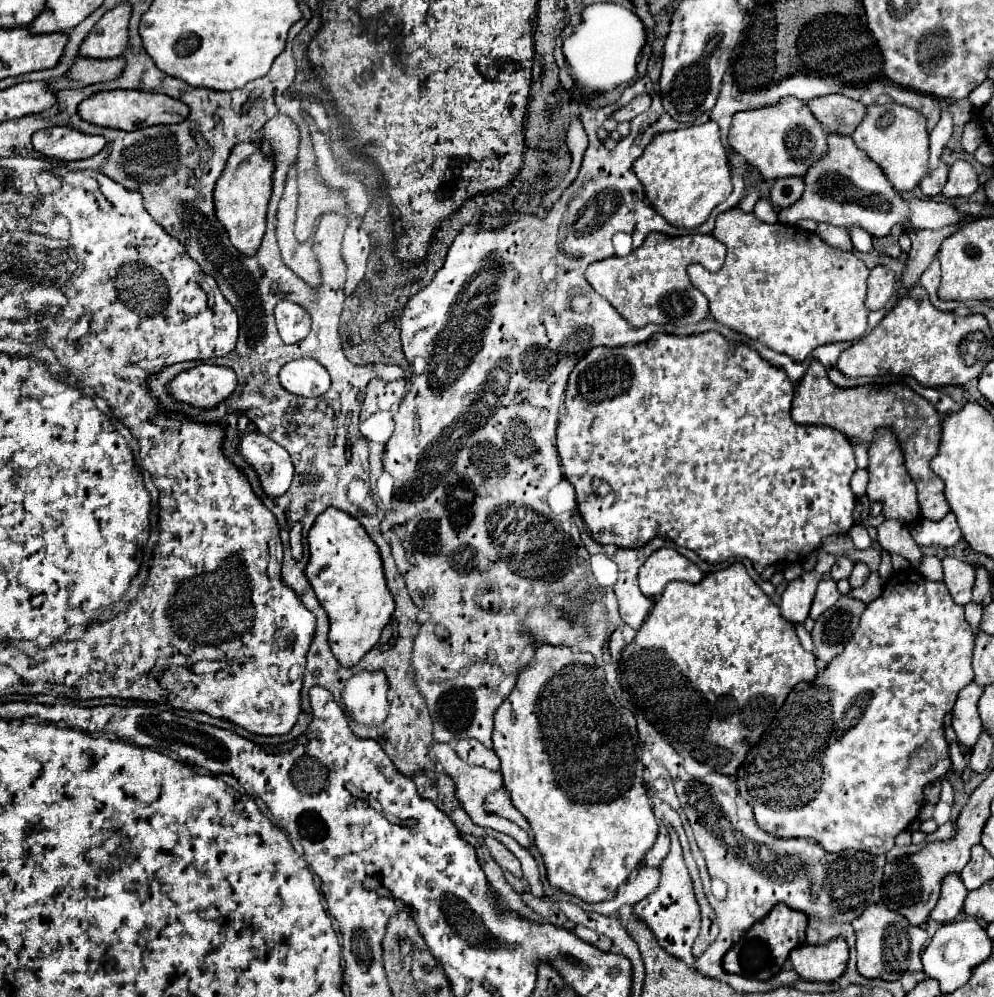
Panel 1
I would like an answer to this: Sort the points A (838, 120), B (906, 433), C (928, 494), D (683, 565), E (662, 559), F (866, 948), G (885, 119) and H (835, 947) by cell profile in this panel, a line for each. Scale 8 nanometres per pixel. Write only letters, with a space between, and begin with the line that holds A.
A
B C
D E
F
G
H

